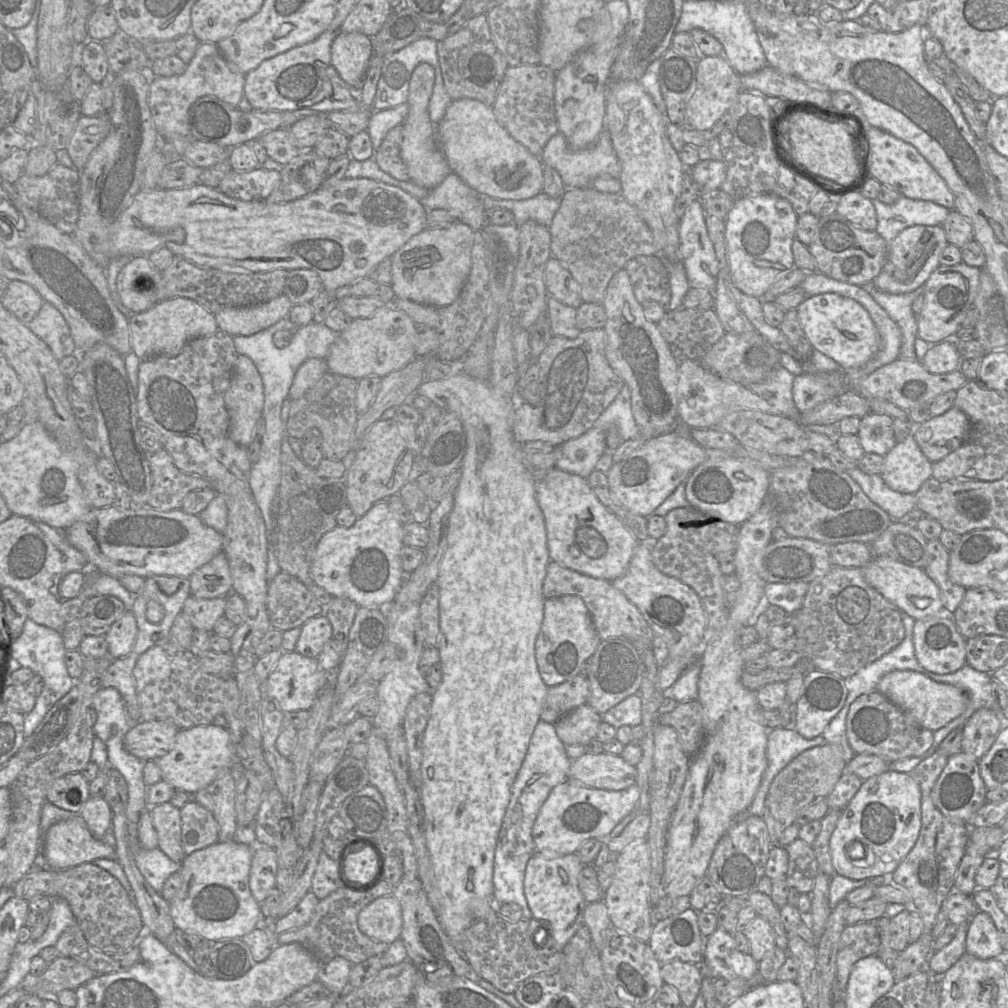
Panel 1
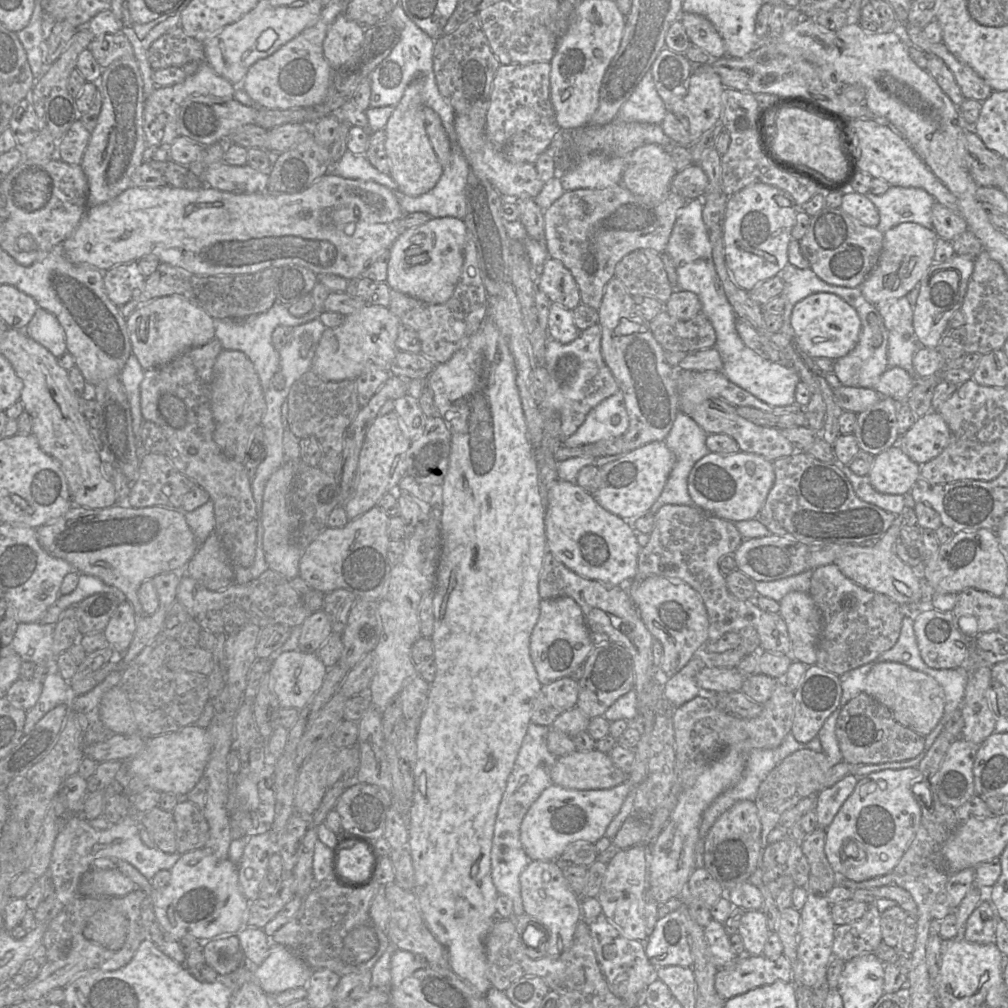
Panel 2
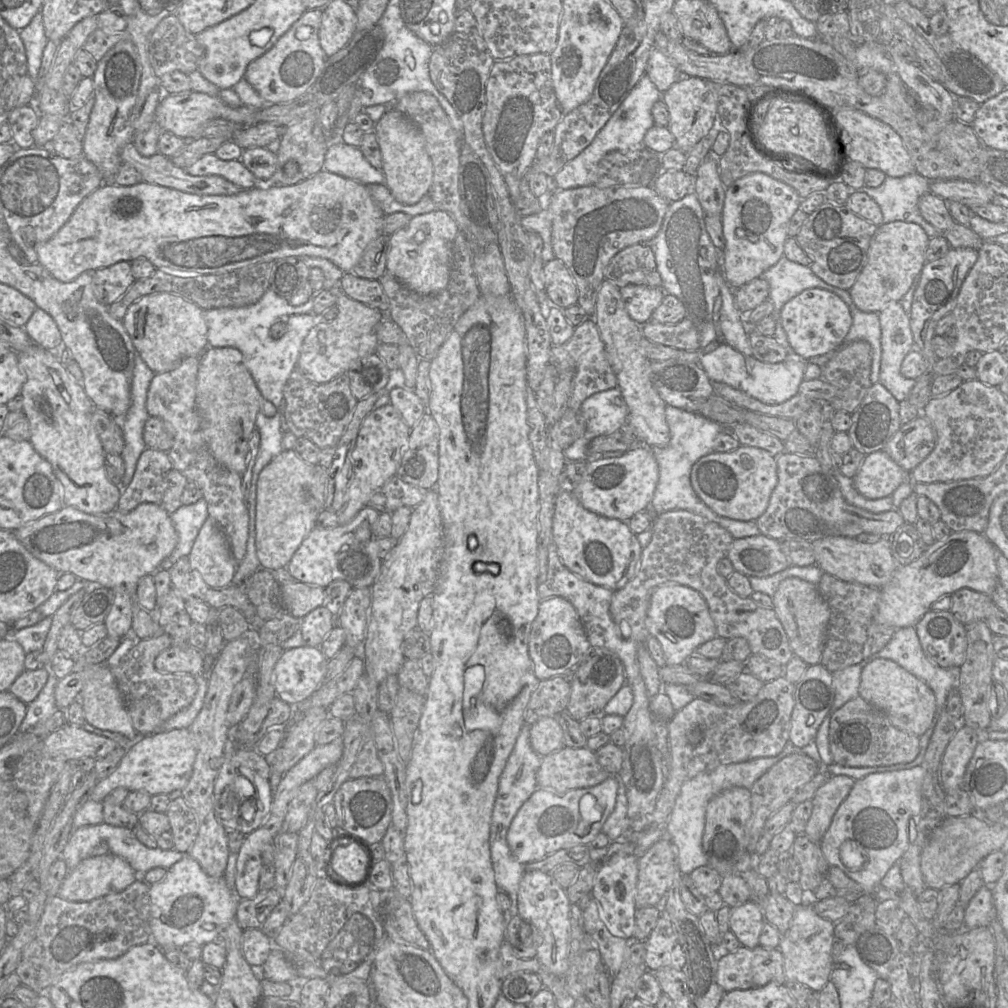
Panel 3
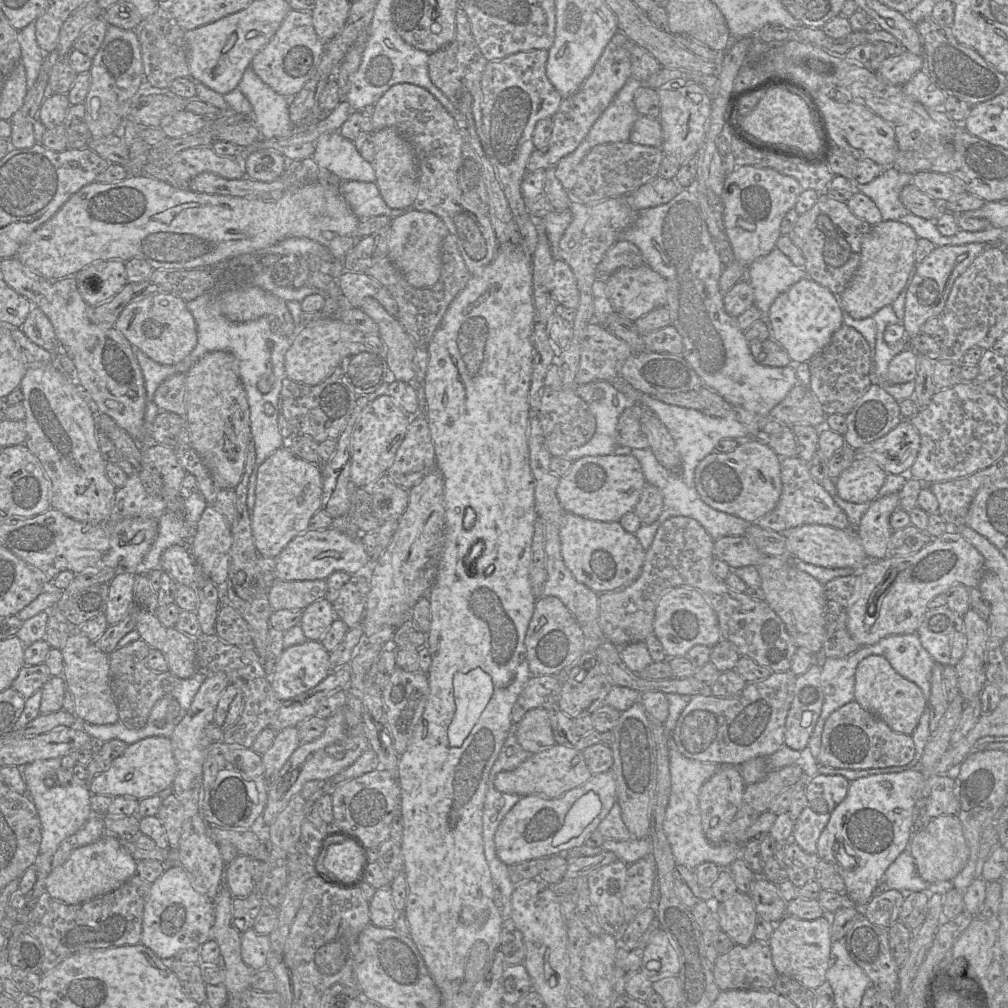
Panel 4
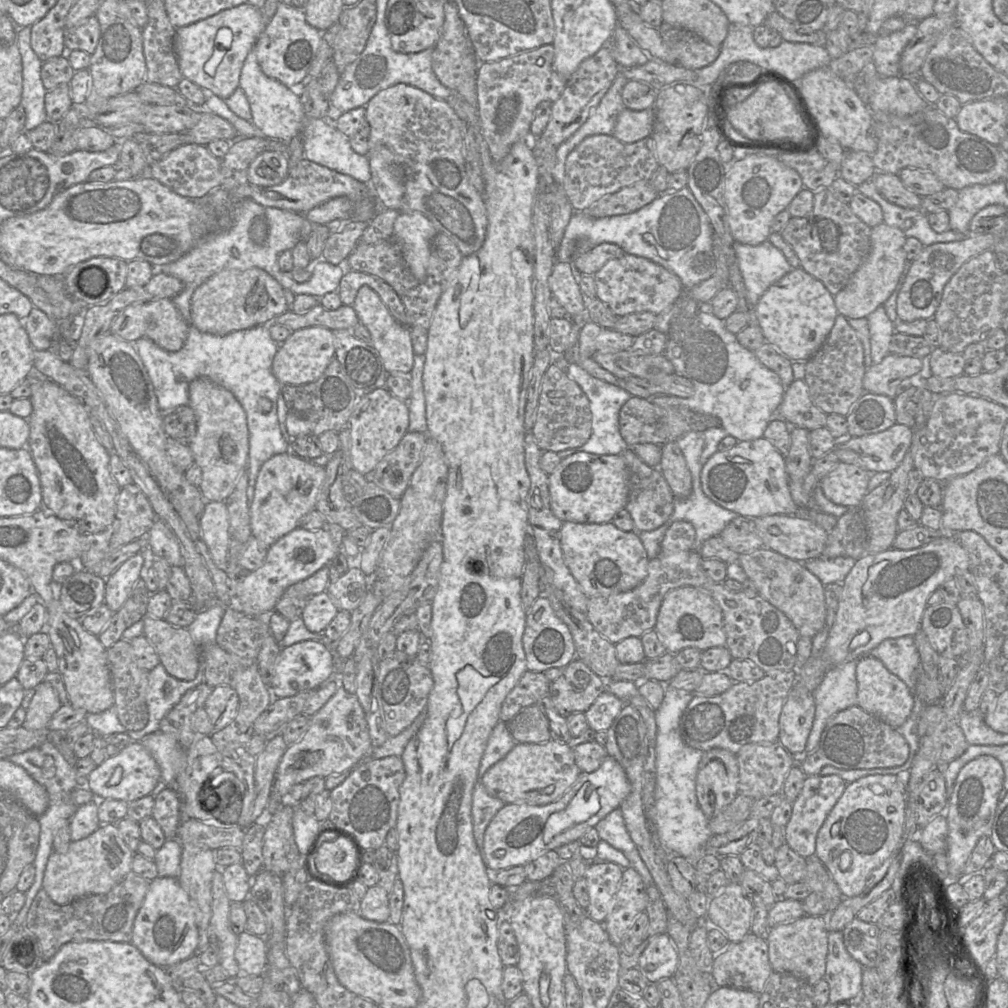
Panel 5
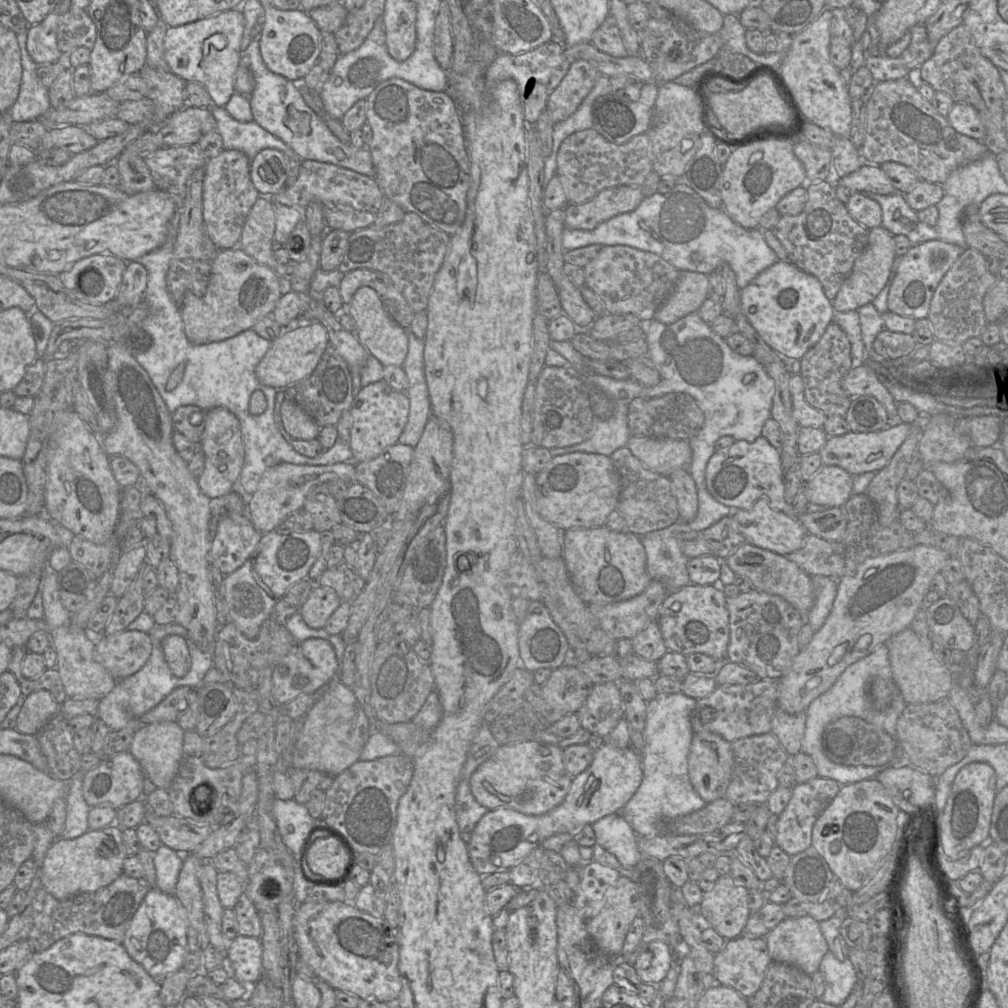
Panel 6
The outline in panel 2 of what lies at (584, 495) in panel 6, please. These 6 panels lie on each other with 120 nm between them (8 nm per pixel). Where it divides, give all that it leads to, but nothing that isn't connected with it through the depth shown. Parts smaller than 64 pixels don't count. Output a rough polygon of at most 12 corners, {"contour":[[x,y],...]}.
{"contour":[[653,441],[598,468],[591,494],[607,511],[642,517],[676,458]]}

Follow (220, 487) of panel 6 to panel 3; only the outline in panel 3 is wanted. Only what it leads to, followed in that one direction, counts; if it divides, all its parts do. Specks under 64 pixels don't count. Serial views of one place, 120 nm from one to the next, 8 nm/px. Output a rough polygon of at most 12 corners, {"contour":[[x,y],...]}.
{"contour":[[233,347],[200,356],[196,408],[239,474],[265,399]]}

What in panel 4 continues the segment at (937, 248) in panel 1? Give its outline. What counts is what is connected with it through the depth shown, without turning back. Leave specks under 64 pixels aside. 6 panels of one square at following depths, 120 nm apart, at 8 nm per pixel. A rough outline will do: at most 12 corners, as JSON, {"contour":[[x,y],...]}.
{"contour":[[882,220],[838,295],[862,320],[891,305],[916,264],[915,231]]}

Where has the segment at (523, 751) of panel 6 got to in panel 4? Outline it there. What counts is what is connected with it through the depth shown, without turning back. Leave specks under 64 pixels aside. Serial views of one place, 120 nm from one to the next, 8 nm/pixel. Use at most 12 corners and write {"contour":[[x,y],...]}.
{"contour":[[555,744],[499,772],[503,793],[558,798],[589,780],[582,752]]}

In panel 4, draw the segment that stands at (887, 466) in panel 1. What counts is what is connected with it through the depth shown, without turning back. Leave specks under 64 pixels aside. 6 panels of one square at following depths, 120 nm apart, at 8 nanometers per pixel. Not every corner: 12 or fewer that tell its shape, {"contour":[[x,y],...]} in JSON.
{"contour":[[857,456],[835,480],[847,502],[872,502],[887,473]]}

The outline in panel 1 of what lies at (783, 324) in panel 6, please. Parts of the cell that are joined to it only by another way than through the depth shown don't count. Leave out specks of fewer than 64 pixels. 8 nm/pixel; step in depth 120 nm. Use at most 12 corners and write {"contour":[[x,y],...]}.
{"contour":[[832,292],[796,311],[813,349],[841,370],[879,348],[869,313]]}

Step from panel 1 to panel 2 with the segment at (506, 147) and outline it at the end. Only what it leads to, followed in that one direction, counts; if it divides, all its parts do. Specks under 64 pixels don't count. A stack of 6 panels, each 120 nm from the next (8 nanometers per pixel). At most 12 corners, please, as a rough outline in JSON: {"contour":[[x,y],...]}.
{"contour":[[466,115],[454,128],[470,169],[502,196],[535,198],[535,164],[505,159]]}

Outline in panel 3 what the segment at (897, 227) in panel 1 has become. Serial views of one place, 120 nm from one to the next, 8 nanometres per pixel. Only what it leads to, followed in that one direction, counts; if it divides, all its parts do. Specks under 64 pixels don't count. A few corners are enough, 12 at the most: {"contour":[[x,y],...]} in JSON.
{"contour":[[917,172],[886,176],[876,188],[863,186],[880,207],[883,223],[921,226],[929,238],[943,232],[921,215],[919,198],[930,180]]}

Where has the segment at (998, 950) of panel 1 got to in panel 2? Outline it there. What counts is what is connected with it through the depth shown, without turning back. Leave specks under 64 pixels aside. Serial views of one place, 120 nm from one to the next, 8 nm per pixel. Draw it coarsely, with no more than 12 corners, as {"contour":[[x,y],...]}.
{"contour":[[982,901],[967,920],[964,939],[995,943],[998,919]]}

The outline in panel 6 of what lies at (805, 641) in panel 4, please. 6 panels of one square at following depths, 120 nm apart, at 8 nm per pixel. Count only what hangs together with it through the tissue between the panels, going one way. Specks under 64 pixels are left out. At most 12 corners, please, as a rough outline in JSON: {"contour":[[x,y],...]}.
{"contour":[[744,543],[726,562],[753,588],[806,619],[811,576],[784,555]]}

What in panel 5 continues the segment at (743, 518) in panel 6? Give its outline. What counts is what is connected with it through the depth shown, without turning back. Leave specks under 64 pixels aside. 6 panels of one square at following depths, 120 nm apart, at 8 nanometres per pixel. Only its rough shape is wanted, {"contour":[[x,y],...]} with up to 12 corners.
{"contour":[[781,514],[753,519],[763,548],[799,562],[816,559],[828,532]]}

